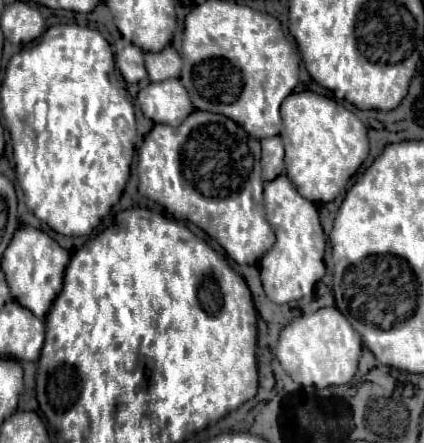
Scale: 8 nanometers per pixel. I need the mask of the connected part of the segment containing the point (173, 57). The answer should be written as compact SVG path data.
M167 46L161 52L145 52L145 68L153 82L161 82L165 78L179 78L183 60L173 46Z

